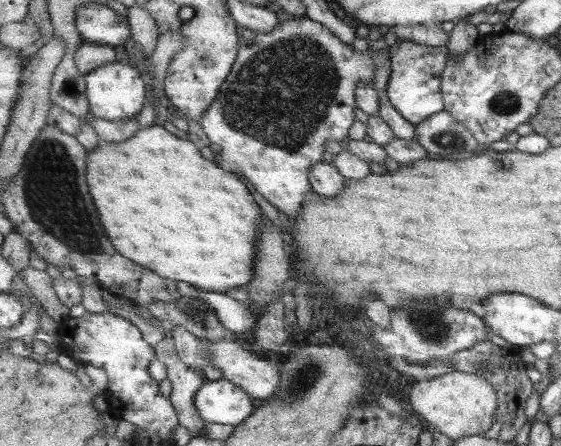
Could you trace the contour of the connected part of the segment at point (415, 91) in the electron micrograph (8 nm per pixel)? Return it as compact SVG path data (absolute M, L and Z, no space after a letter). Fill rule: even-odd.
M391 39L387 52L393 69L388 84L389 98L394 107L414 125L443 112L445 101L442 97L442 73L446 71L450 60L449 47L432 47L413 41Z

